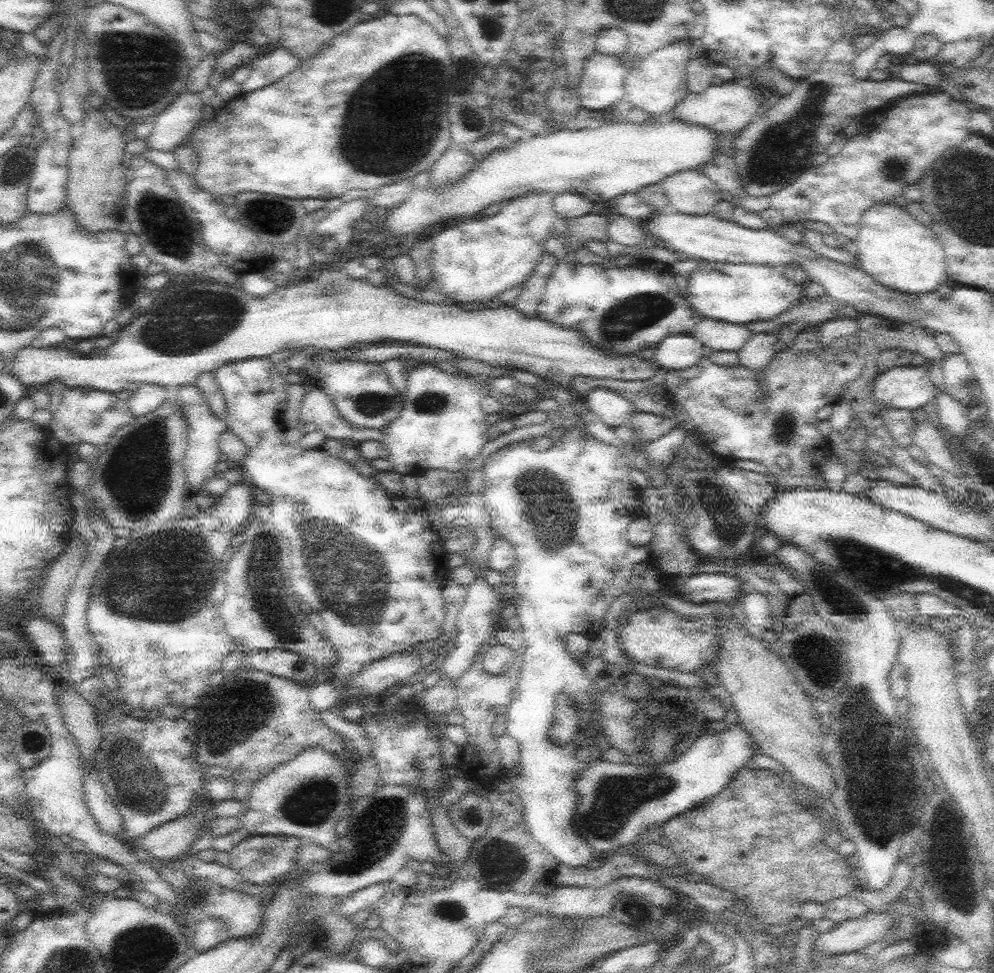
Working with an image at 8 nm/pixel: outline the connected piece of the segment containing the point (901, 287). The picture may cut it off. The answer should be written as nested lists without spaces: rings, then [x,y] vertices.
[[[896,203],[874,204],[864,212],[859,233],[854,242],[858,247],[856,260],[858,260],[859,268],[862,268],[864,272],[886,288],[906,292],[908,296],[924,296],[924,294],[936,292],[940,284],[952,283],[944,260],[944,249],[934,231],[926,227],[926,224],[916,220],[908,210],[901,208]]]

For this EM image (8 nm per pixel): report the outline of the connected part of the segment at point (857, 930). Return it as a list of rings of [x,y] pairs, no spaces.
[[[868,911],[864,916],[836,925],[830,931],[816,933],[812,951],[828,954],[860,952],[874,942],[882,941],[898,916]]]

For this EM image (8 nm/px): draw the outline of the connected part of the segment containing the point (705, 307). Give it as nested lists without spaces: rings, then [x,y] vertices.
[[[702,262],[682,285],[690,308],[705,318],[731,324],[750,325],[760,320],[776,319],[805,299],[802,284],[788,280],[768,264]]]

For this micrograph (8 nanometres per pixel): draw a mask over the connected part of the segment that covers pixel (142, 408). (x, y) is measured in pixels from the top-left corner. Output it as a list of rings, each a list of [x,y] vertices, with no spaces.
[[[142,384],[133,387],[134,394],[129,398],[130,413],[136,418],[145,416],[160,408],[174,393],[171,389],[159,384]]]

